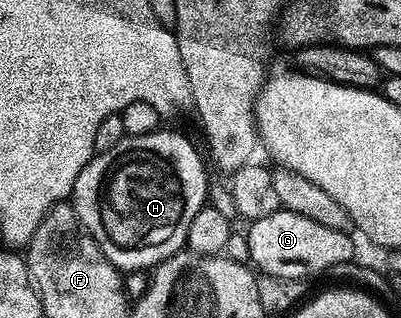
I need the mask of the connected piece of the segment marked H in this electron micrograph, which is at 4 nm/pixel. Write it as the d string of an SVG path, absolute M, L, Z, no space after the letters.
M164 127L150 135L138 135L137 137L125 135L122 143L118 143L118 147L110 147L110 151L105 153L96 153L92 160L86 163L86 167L82 167L82 171L72 188L70 204L75 209L80 224L88 230L88 235L95 239L98 247L106 255L106 259L110 259L110 263L115 265L117 269L121 271L148 271L157 265L161 265L167 257L172 257L185 248L190 225L200 209L203 209L206 205L208 199L209 170L207 168L204 169L205 158L202 156L202 153L201 157L199 151L182 134L171 133L167 127Z

